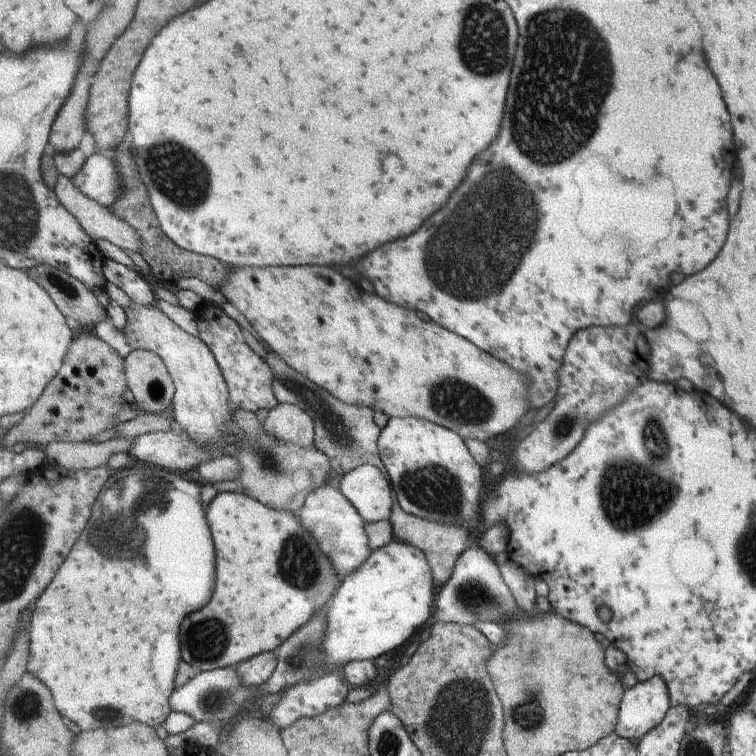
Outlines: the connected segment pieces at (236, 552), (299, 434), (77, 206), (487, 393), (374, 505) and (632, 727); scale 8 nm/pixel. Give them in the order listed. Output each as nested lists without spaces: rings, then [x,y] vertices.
[[[224,492],[219,493],[217,498],[211,502],[205,510],[205,516],[217,549],[217,590],[213,594],[213,600],[207,604],[207,608],[202,608],[201,612],[197,611],[195,614],[191,614],[189,618],[185,618],[181,625],[180,635],[181,646],[183,647],[182,660],[188,662],[200,671],[214,671],[215,669],[225,667],[235,667],[249,659],[254,659],[263,653],[272,652],[275,648],[279,648],[297,629],[300,629],[305,623],[308,623],[315,613],[325,610],[327,604],[329,604],[331,598],[335,595],[335,592],[339,590],[343,580],[336,575],[328,556],[321,552],[316,538],[301,522],[297,522],[297,518],[294,518],[292,513],[274,509],[247,494]]]
[[[280,403],[268,413],[264,428],[274,439],[281,443],[300,447],[313,447],[316,427],[312,416],[300,406]]]
[[[60,175],[54,191],[63,206],[79,220],[91,238],[108,240],[124,252],[140,252],[140,234],[127,221],[113,214],[110,208],[85,196],[70,178]]]
[[[269,266],[269,268],[229,267],[229,270],[228,281],[219,288],[219,292],[227,302],[230,302],[245,317],[258,333],[259,338],[263,339],[275,353],[281,355],[281,358],[284,358],[290,367],[324,387],[343,402],[358,407],[369,407],[374,411],[379,410],[379,412],[387,414],[389,418],[425,419],[449,430],[457,431],[457,434],[464,439],[482,441],[509,432],[515,426],[515,422],[519,420],[519,416],[525,412],[525,406],[528,406],[528,378],[525,375],[515,371],[513,367],[505,366],[501,360],[493,358],[491,354],[487,354],[468,339],[454,334],[434,321],[421,320],[413,310],[409,310],[409,307],[401,308],[398,304],[385,300],[377,293],[369,294],[365,289],[359,288],[357,282],[345,278],[335,268],[329,268],[329,266]]]
[[[364,464],[348,472],[345,476],[341,476],[339,489],[353,503],[353,506],[356,506],[359,514],[367,523],[391,520],[393,505],[396,504],[396,501],[392,497],[391,482],[386,473],[379,467]]]
[[[652,676],[625,688],[618,704],[614,733],[636,742],[657,726],[670,707],[666,684],[662,678]]]

